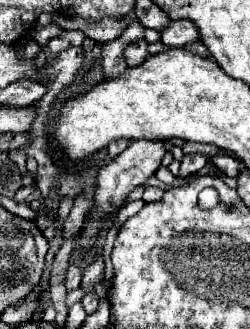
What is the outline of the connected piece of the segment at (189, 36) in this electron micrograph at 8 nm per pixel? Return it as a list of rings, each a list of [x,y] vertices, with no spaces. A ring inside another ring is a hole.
[[[176,20],[168,28],[164,28],[160,34],[162,34],[160,40],[170,48],[184,48],[186,44],[194,44],[200,40],[198,28],[196,24],[192,24],[192,20]]]

